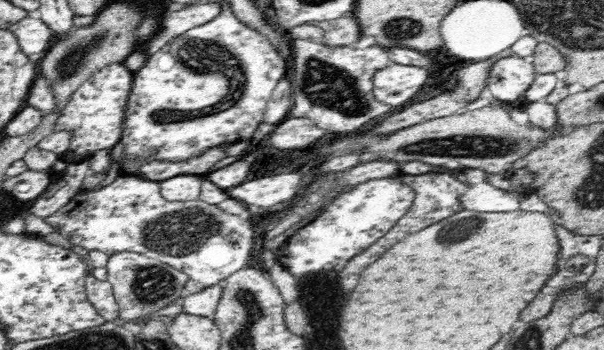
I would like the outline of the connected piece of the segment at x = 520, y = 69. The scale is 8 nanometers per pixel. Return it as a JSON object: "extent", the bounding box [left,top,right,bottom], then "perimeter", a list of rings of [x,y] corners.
{"extent":[487,56,535,105],"perimeter":[[[519,56],[500,58],[492,64],[487,86],[496,103],[517,105],[534,82],[535,68],[530,59]]]}

